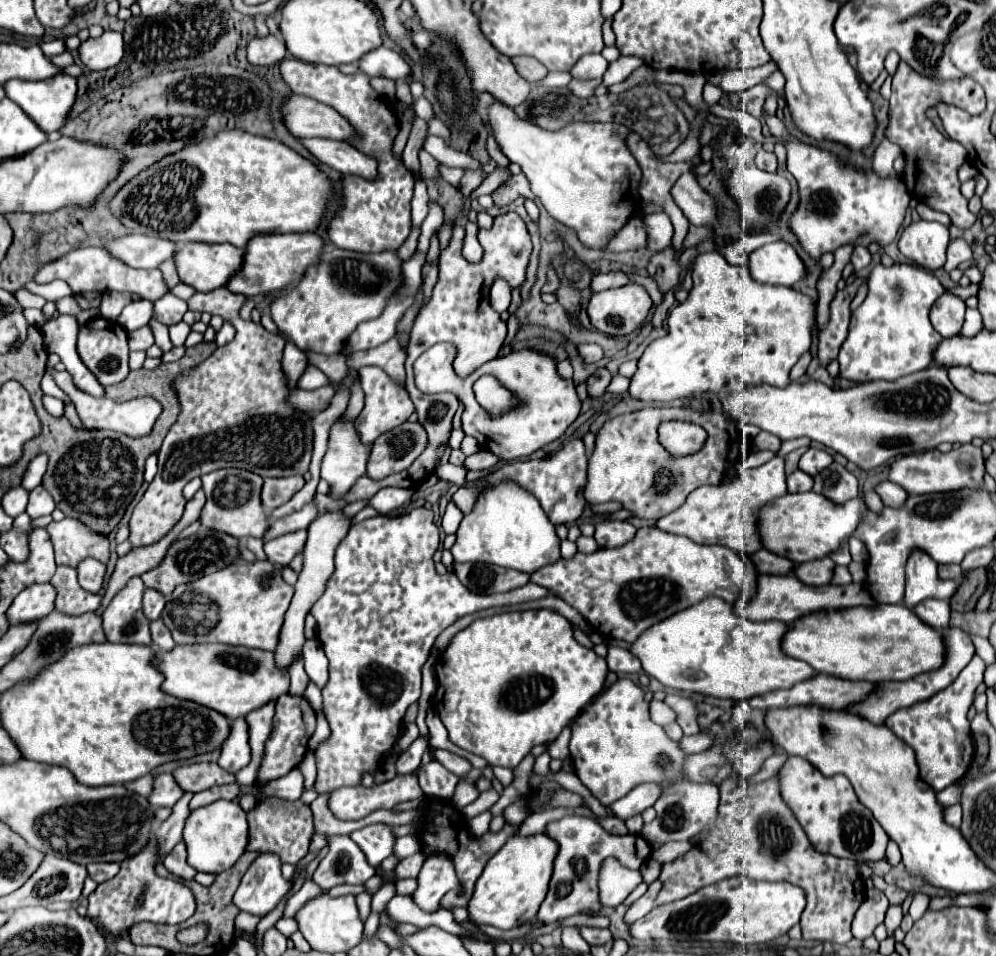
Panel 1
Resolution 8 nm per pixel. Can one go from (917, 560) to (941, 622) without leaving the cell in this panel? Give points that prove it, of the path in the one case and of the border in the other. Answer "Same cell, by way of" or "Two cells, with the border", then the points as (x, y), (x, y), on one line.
Two cells, with the border (914, 610), (915, 606), (923, 602), (923, 600), (937, 599), (950, 601)

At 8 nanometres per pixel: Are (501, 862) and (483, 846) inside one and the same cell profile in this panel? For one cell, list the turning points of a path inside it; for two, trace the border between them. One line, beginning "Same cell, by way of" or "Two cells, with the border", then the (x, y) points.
Two cells, with the border (468, 909), (477, 880), (483, 873), (487, 862), (503, 847), (503, 844), (509, 838), (515, 835)

